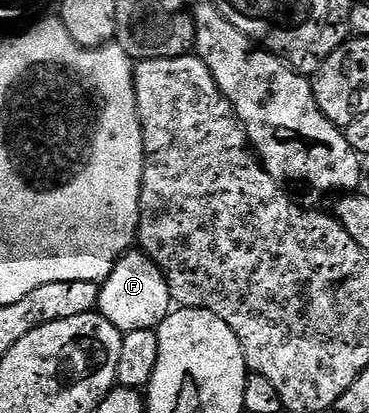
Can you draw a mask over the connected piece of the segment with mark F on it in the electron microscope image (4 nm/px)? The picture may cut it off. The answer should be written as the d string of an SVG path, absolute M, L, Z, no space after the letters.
M144 251L136 252L122 253L112 262L111 268L104 274L105 282L100 282L97 295L96 312L103 314L122 333L152 329L160 325L161 320L171 311L169 284L161 268Z

